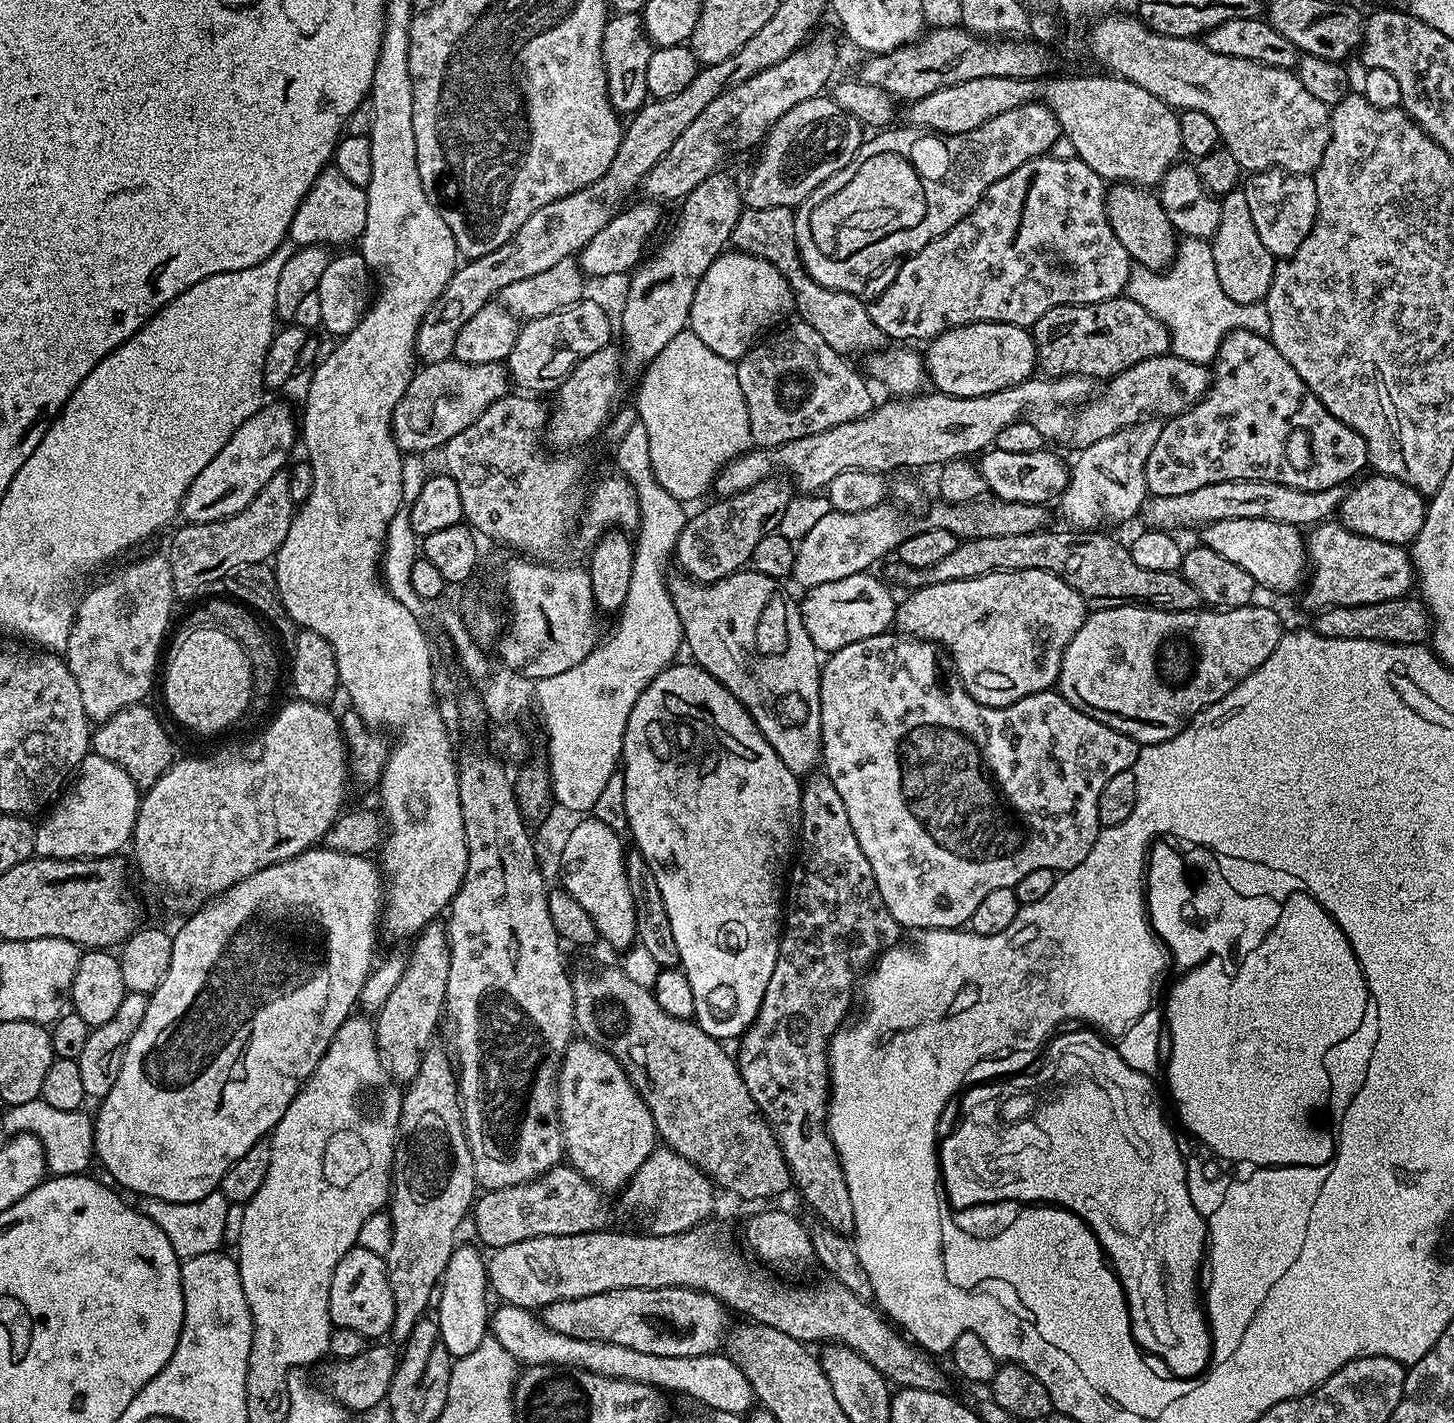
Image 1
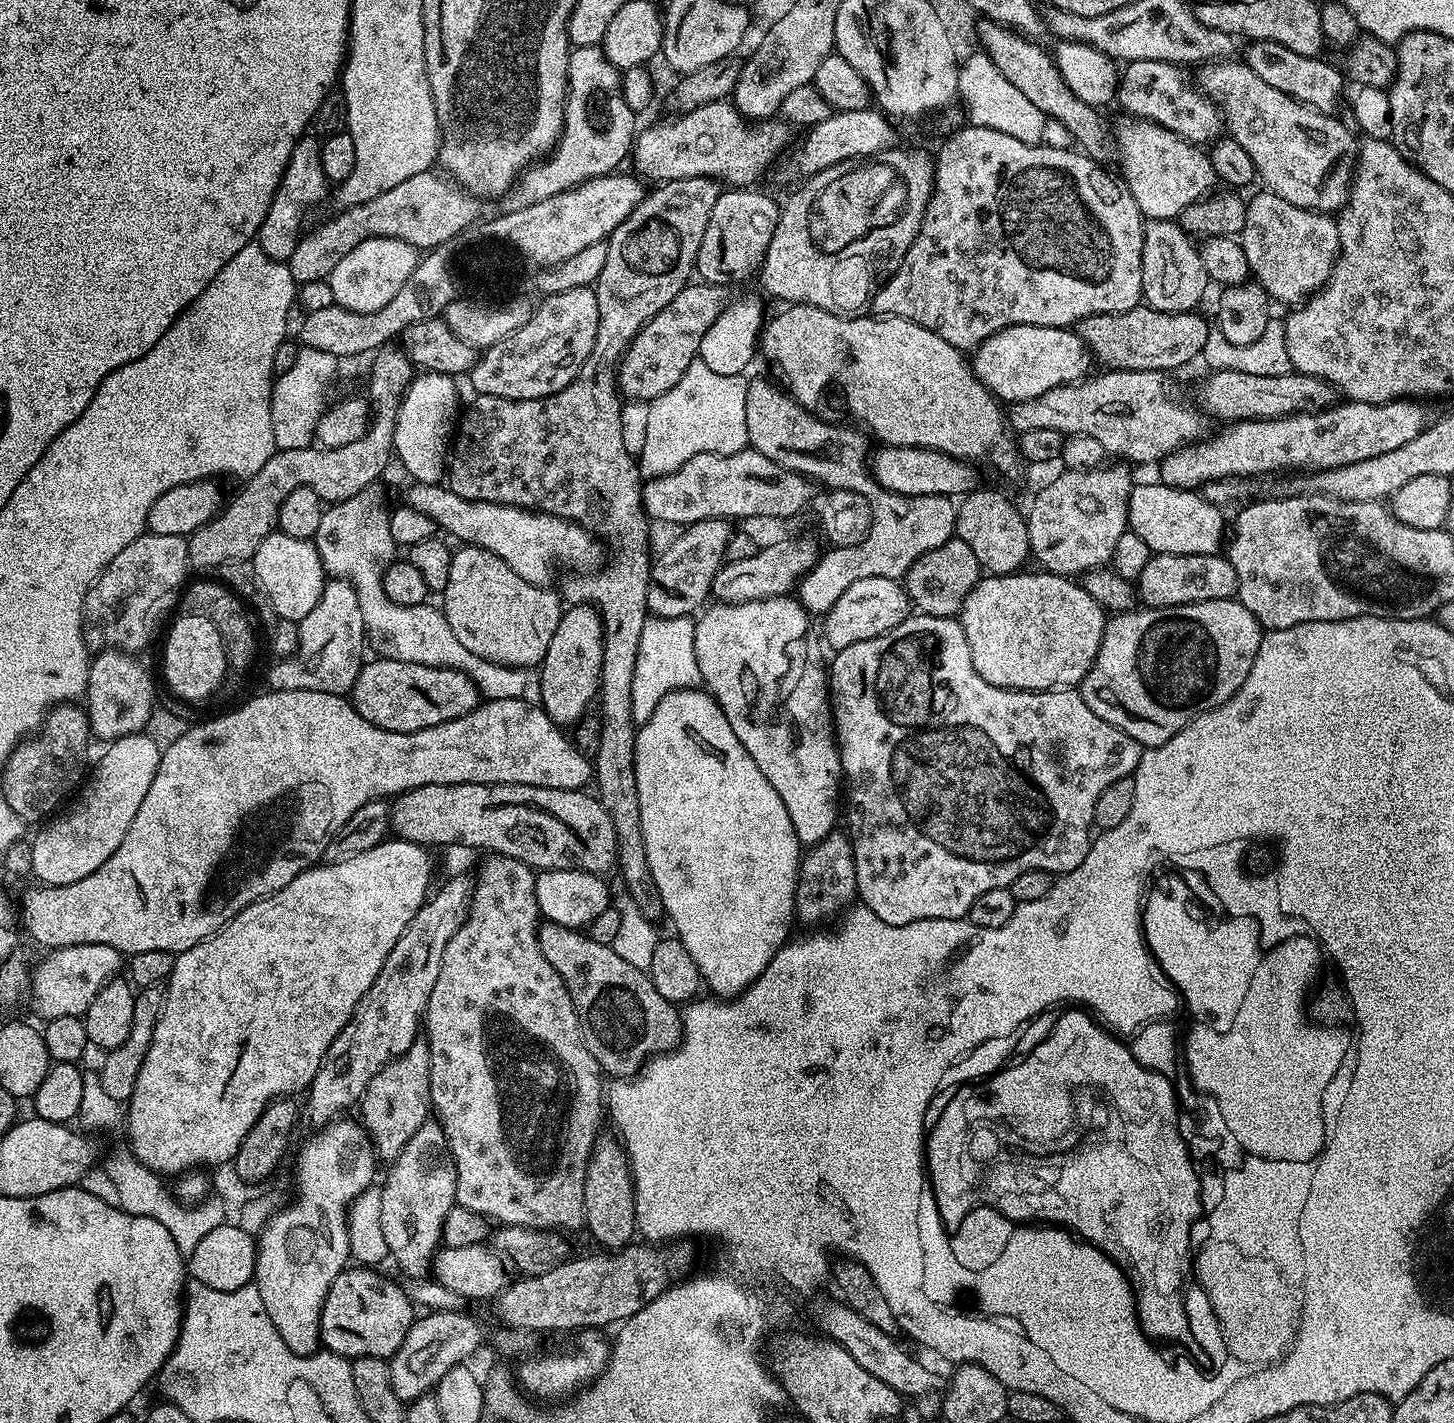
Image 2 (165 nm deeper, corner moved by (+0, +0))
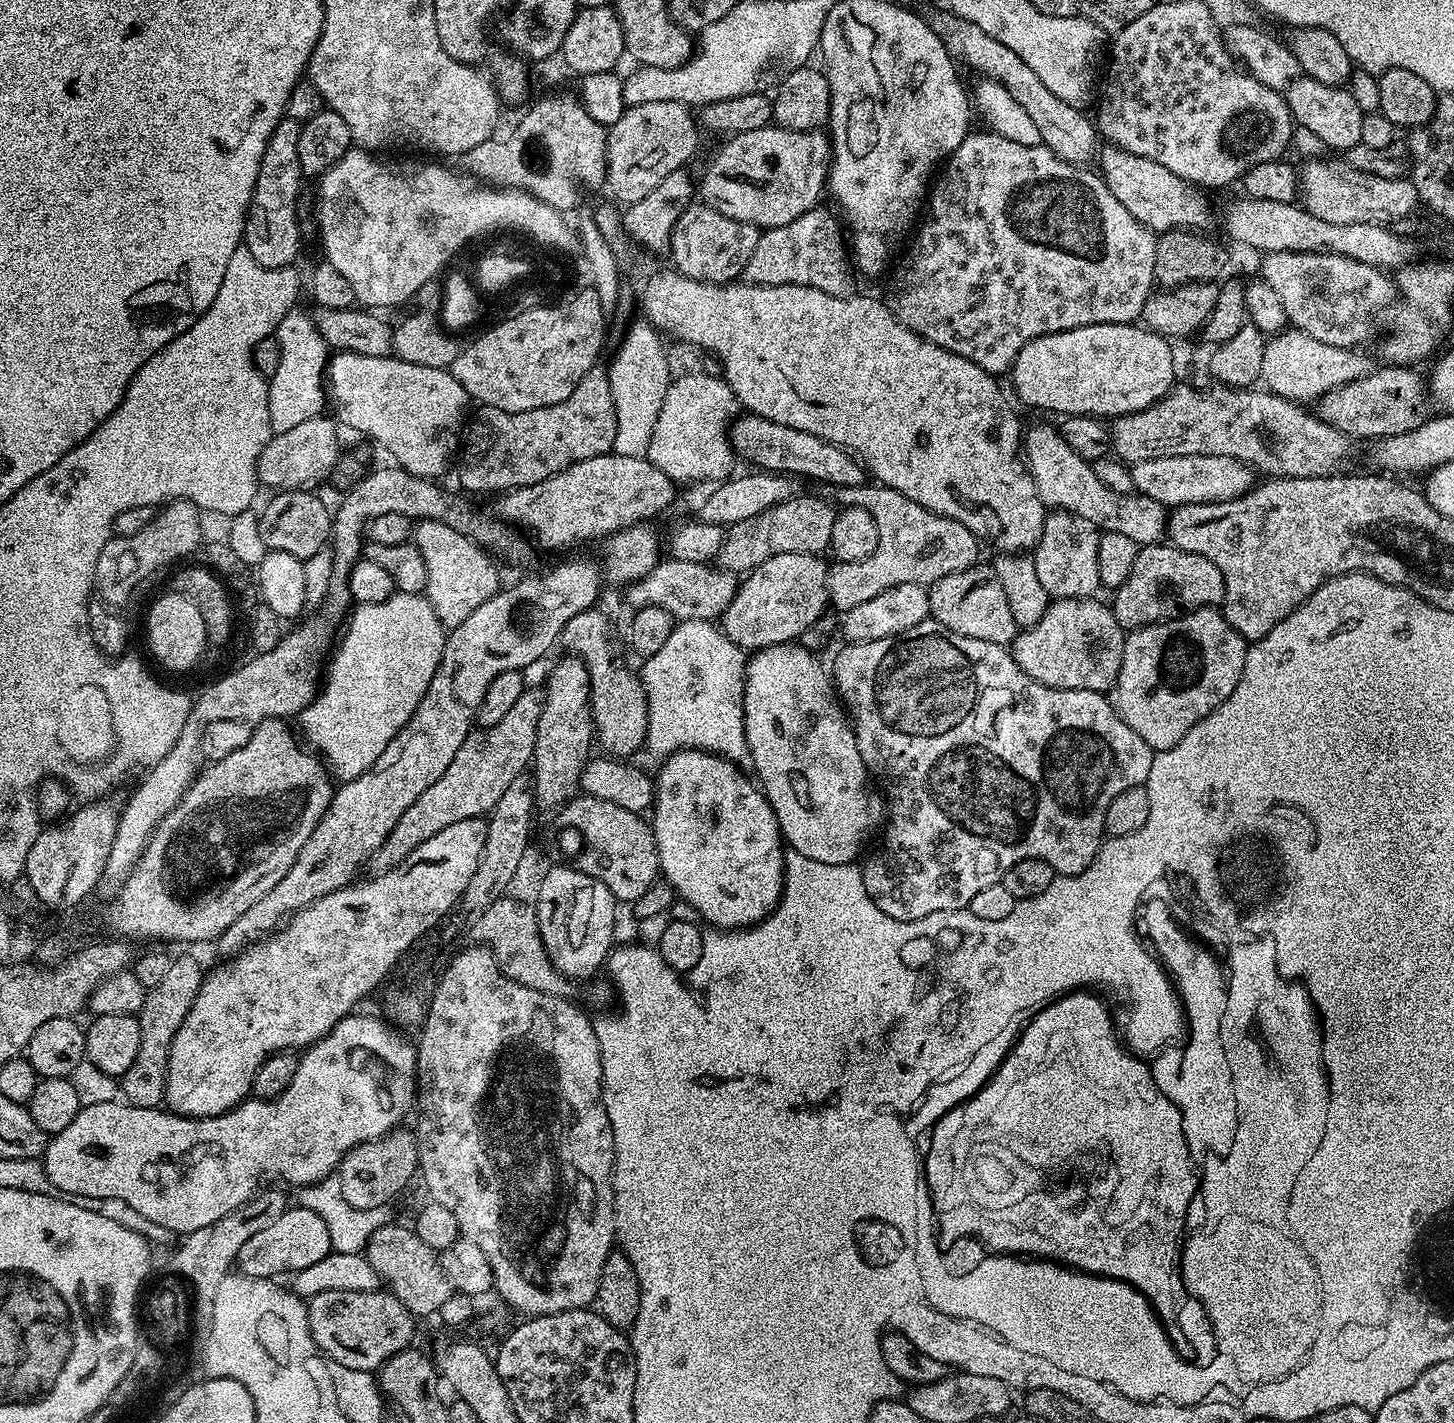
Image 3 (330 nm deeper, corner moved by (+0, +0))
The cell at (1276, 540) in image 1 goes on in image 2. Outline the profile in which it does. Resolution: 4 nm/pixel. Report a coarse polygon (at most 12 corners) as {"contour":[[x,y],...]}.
{"contour":[[1133,483],[1128,526],[1154,554],[1215,556],[1221,505]]}

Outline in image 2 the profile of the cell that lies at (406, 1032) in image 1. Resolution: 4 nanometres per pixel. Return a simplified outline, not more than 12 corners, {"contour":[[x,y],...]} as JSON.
{"contour":[[417,1038],[358,1105],[377,1157],[396,1160],[432,1112],[430,1050]]}

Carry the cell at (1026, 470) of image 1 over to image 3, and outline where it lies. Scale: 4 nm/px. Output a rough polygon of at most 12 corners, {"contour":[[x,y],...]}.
{"contour":[[737,415],[739,459],[766,472],[859,488],[847,448],[761,416]]}

